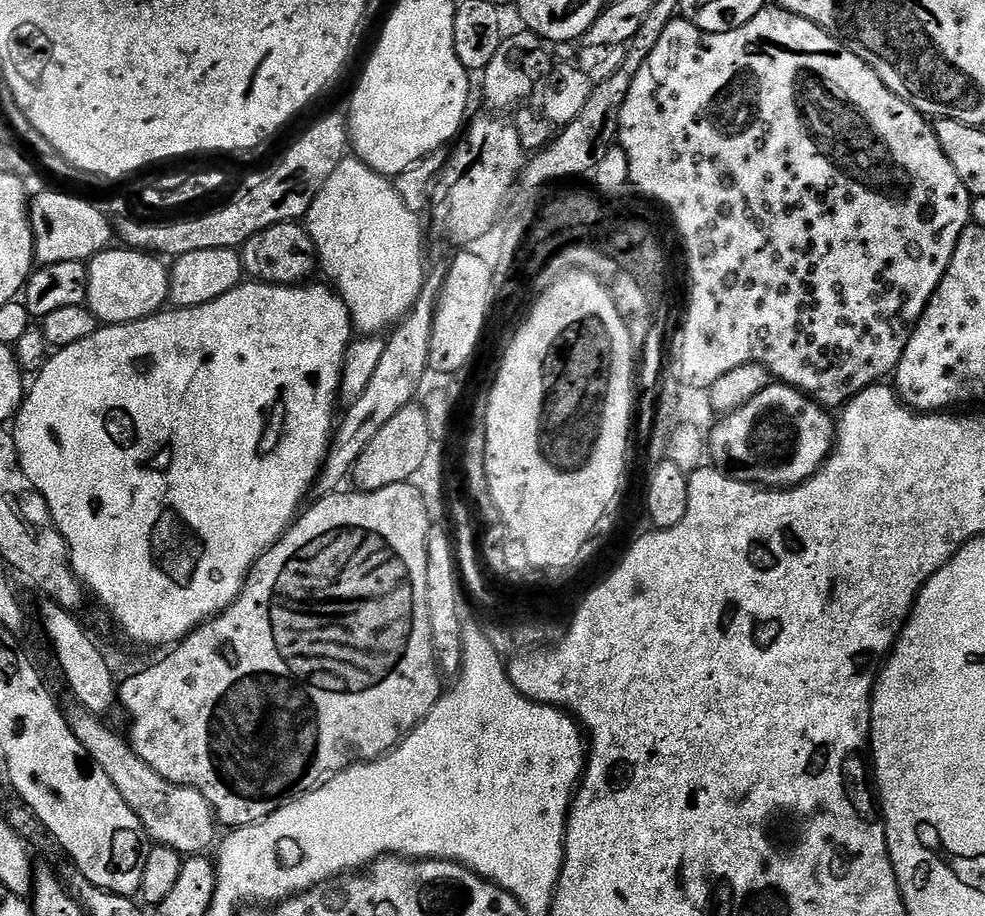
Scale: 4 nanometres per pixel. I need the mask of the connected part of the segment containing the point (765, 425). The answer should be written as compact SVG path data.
M769 382L766 390L754 394L750 402L727 413L706 436L706 448L737 480L758 484L761 488L795 488L806 481L828 461L836 439L837 421L830 417L829 409L811 401L803 392L797 392L789 384Z

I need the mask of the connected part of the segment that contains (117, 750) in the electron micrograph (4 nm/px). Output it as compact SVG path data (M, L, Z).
M72 706L72 709L69 707L66 715L70 730L74 730L74 738L82 742L94 763L106 770L110 782L114 782L130 810L134 810L134 814L142 822L144 831L157 845L172 848L175 852L190 857L207 853L207 848L212 843L212 847L217 843L216 814L212 811L210 802L206 802L206 798L197 788L172 784L159 776L149 764L138 758L125 737L123 740L114 729L104 725L105 721L101 717L79 706Z

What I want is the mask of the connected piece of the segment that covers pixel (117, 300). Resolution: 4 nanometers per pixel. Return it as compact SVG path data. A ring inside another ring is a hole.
M109 246L87 261L86 307L104 326L145 320L147 316L155 316L170 300L170 268L163 259L144 250L133 250L127 246L116 247Z

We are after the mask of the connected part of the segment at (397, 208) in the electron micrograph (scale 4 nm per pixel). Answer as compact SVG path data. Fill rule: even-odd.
M352 154L338 162L338 170L326 178L326 186L322 186L314 198L306 217L306 227L316 247L319 267L322 272L324 268L330 279L336 280L335 291L348 308L357 333L387 333L412 311L426 279L424 232L420 229L420 220L421 217L403 202L389 177L378 174Z

